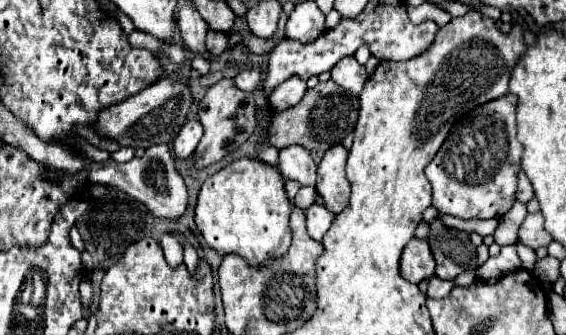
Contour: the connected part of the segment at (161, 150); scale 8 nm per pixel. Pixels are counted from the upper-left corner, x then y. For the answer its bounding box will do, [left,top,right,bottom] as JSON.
[92,144,188,218]

